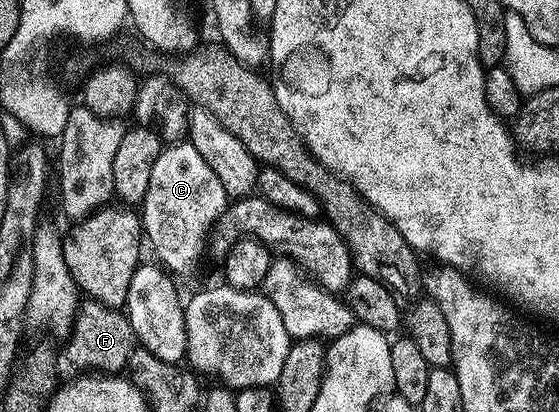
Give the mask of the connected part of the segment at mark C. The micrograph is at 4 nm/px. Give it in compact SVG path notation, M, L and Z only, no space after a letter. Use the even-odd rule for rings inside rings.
M172 143L161 148L158 159L154 159L154 171L150 171L150 187L146 187L146 195L142 202L142 233L147 244L149 241L156 252L155 260L173 274L186 272L203 251L205 253L206 236L229 204L228 192L222 187L218 175L210 171L210 163L206 163L206 159L202 159L198 151L194 151L191 143Z

